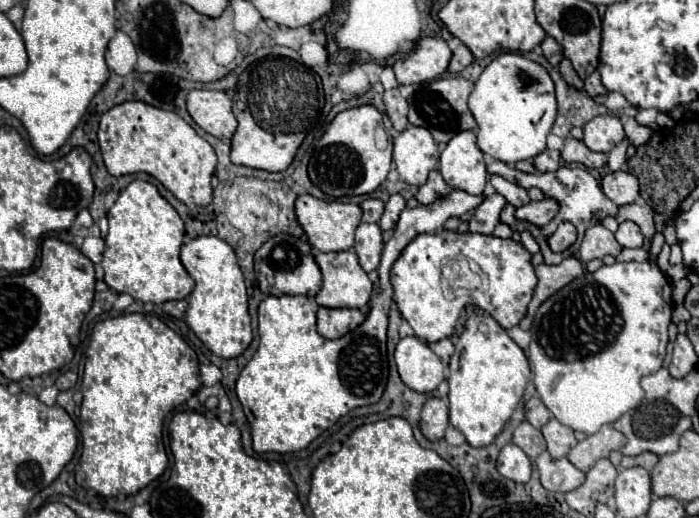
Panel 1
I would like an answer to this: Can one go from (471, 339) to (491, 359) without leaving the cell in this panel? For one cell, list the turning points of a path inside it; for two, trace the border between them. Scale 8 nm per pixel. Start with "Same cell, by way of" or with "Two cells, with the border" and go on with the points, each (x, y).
Same cell, by way of (483, 351)

